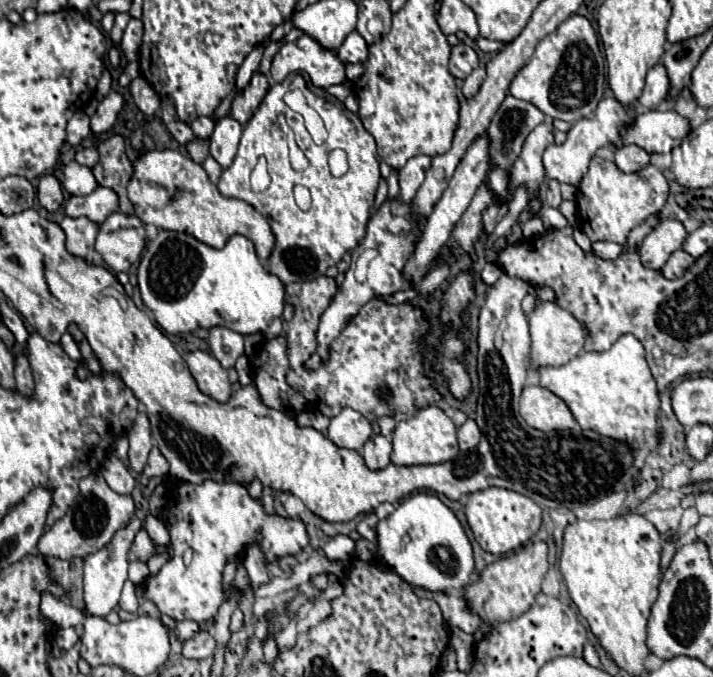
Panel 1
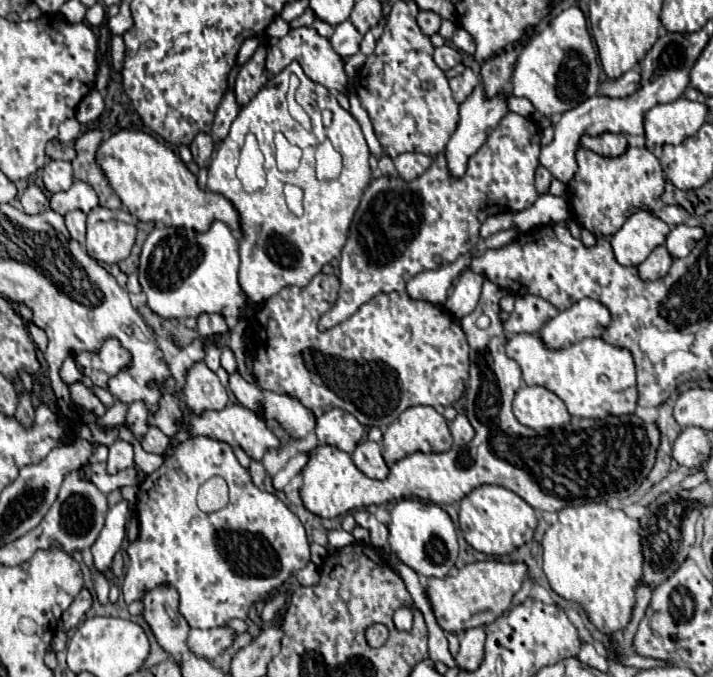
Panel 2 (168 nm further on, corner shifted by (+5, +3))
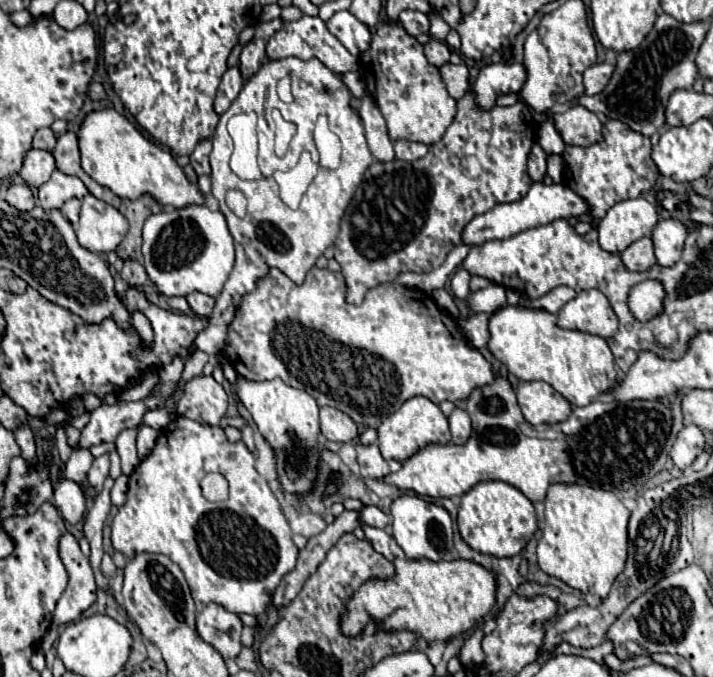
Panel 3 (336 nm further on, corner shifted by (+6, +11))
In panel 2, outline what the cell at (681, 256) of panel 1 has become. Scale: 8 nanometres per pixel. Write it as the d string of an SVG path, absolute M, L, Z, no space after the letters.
M660 245L650 253L650 257L642 265L638 265L638 271L642 279L654 281L654 279L664 277L670 271L672 263L674 263L674 257L668 253L666 245Z

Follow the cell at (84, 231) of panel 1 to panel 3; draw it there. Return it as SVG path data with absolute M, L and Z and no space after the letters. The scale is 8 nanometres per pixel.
M69 199L63 207L61 207L61 213L71 221L73 227L77 227L77 221L79 221L79 207L81 207L81 201L79 199Z

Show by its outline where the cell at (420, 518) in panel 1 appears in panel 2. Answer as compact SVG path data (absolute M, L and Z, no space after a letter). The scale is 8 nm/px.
M402 499L390 511L388 545L390 551L416 573L426 577L446 577L458 559L458 535L450 515L436 503L420 499Z

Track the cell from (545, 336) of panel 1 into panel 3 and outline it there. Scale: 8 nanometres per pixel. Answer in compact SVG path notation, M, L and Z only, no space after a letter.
M597 289L581 291L557 313L557 319L565 329L585 331L603 339L617 333L617 315L613 313L609 299Z

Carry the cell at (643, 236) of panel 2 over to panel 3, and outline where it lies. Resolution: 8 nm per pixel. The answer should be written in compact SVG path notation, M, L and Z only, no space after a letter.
M645 197L621 201L613 205L597 223L599 245L605 251L621 253L625 245L631 245L641 237L649 237L655 223L655 205L651 205Z

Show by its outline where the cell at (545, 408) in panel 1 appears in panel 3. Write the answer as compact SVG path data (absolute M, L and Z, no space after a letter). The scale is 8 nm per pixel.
M545 381L519 383L517 401L523 411L523 417L535 427L561 423L571 413L569 401Z

